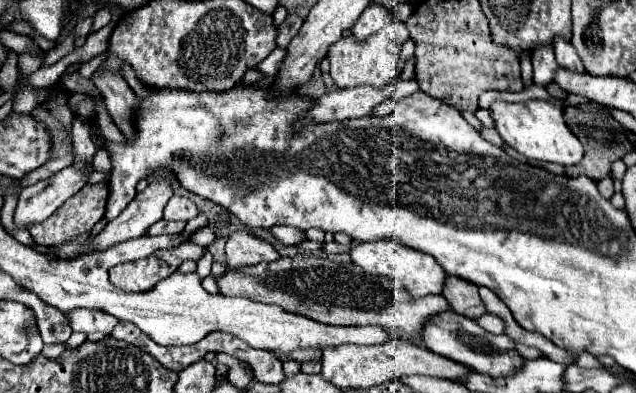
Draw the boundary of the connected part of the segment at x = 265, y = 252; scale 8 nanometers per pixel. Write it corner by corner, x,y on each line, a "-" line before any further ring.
235,232
227,240
225,252
227,252
227,266
231,270
241,270
247,266
255,266
259,262
277,262
281,258
269,242
259,240
247,232

